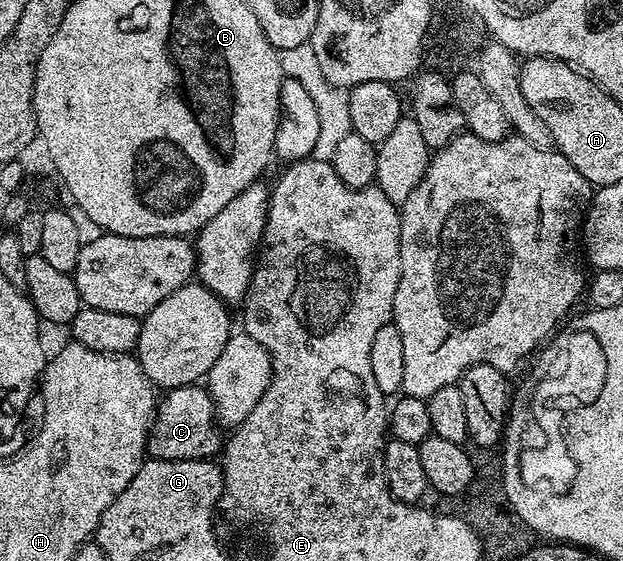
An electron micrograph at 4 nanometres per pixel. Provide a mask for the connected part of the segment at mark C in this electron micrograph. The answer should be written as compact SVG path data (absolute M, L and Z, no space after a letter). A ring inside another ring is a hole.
M204 385L164 391L153 416L147 450L152 457L163 460L209 460L222 453L223 430L217 420L217 407Z

